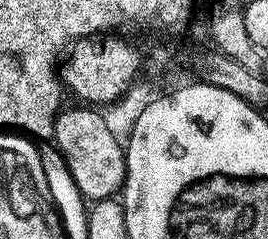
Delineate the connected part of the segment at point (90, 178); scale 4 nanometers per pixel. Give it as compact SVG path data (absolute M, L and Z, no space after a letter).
M94 108L66 110L59 113L54 122L52 142L67 162L67 170L84 199L91 203L115 197L126 184L126 151L116 144L111 129L105 124L101 113Z

